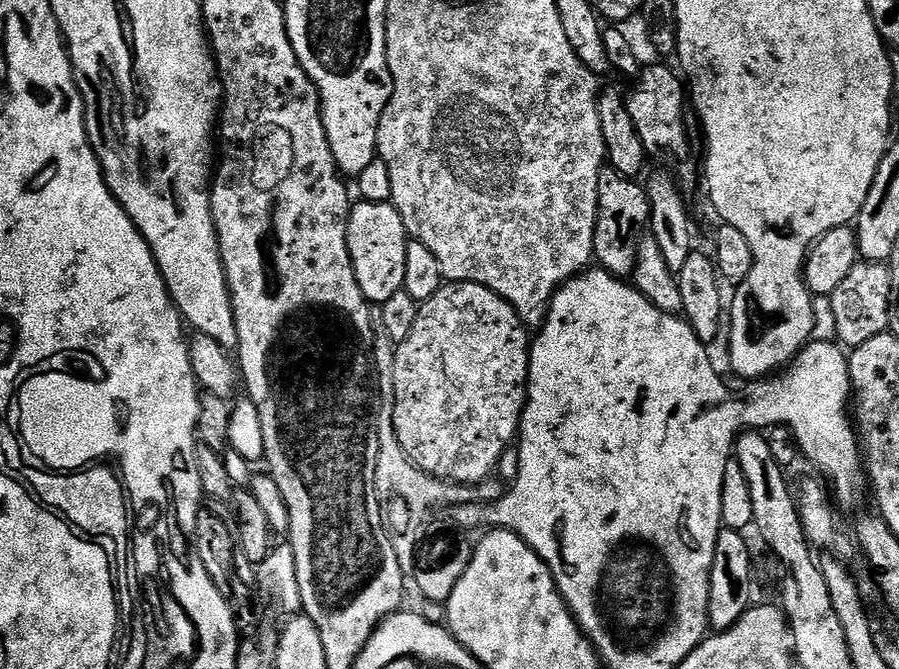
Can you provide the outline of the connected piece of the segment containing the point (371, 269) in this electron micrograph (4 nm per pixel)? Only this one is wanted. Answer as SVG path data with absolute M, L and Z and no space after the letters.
M360 202L355 208L356 205L346 216L346 256L352 259L352 272L356 275L356 284L361 294L370 303L381 306L400 288L403 264L408 253L406 229L391 203Z

